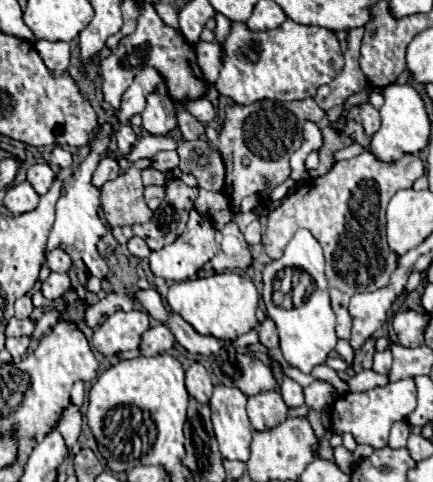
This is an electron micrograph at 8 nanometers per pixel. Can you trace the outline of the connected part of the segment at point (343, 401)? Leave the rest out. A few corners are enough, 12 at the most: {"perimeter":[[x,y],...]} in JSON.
{"perimeter":[[411,378],[347,392],[333,432],[385,448],[393,422],[415,410]]}

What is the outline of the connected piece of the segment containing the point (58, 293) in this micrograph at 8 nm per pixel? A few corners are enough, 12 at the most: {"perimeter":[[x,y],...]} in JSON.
{"perimeter":[[51,272],[41,284],[45,298],[55,300],[69,288],[69,276]]}

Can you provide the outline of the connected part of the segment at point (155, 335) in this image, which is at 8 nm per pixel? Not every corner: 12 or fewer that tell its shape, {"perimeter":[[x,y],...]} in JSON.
{"perimeter":[[165,324],[143,334],[143,356],[157,356],[175,346]]}

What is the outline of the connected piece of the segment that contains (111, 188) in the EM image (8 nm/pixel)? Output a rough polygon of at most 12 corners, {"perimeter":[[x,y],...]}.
{"perimeter":[[137,168],[101,188],[109,226],[151,220]]}

